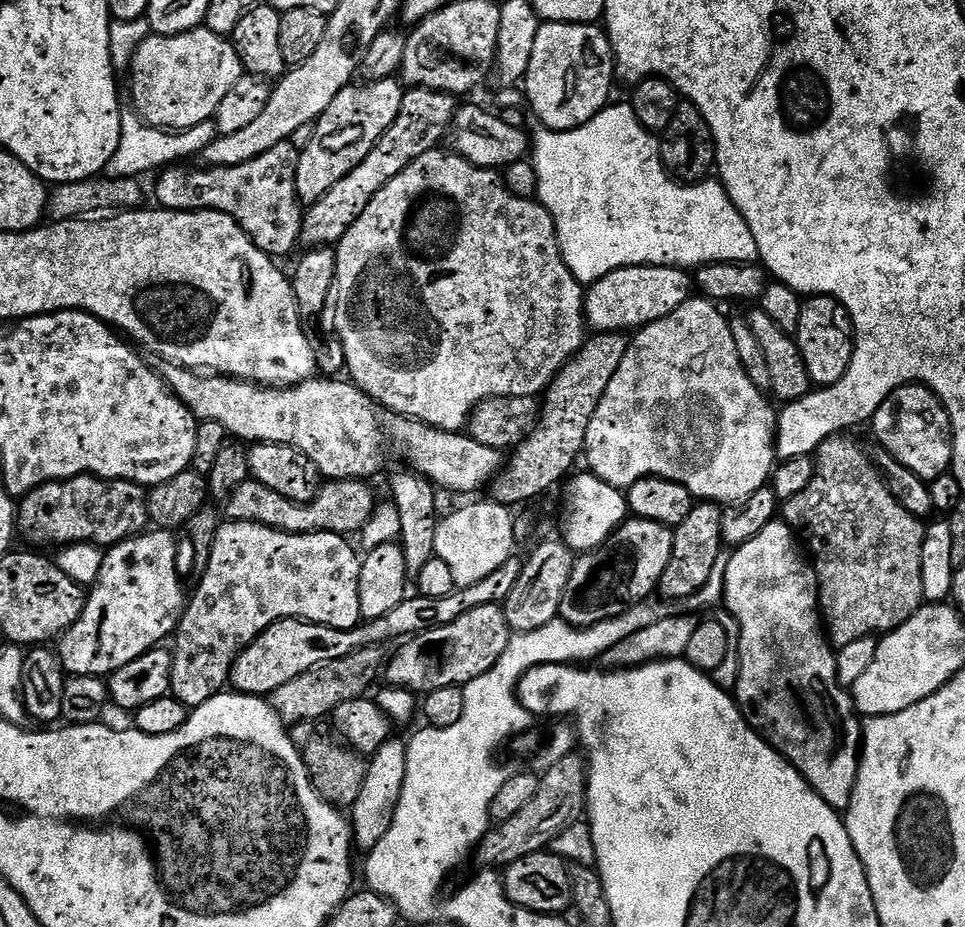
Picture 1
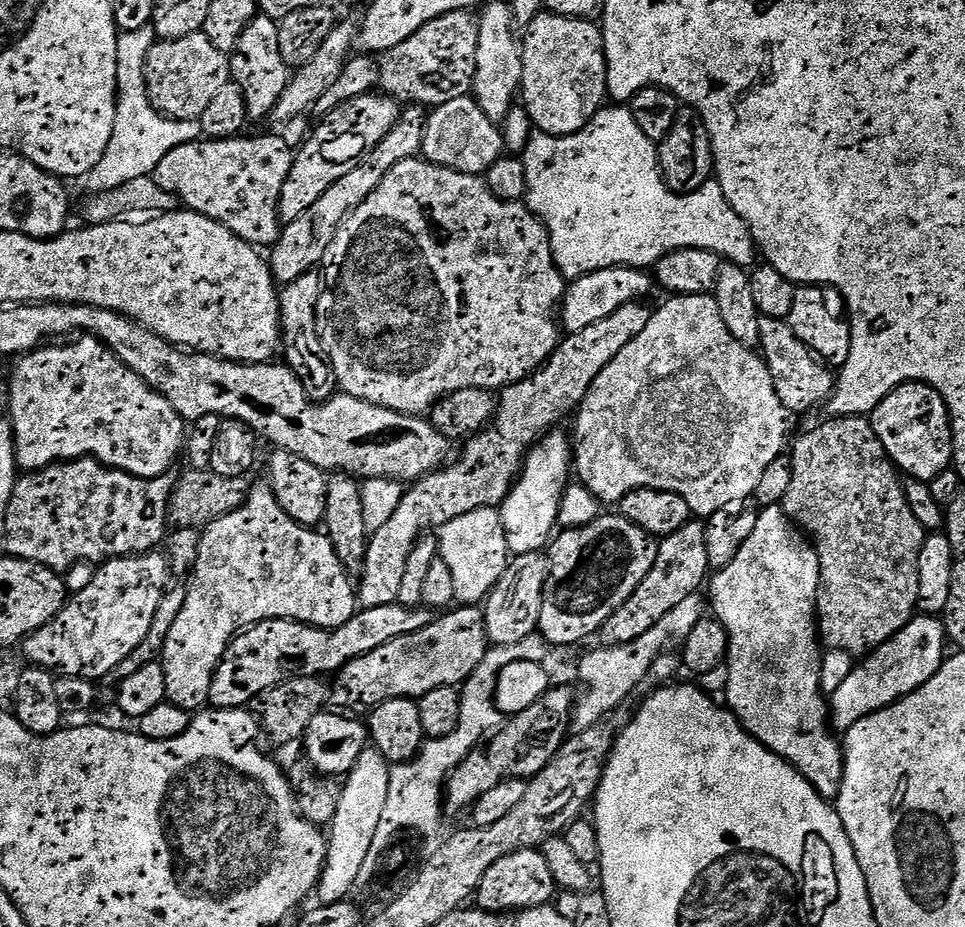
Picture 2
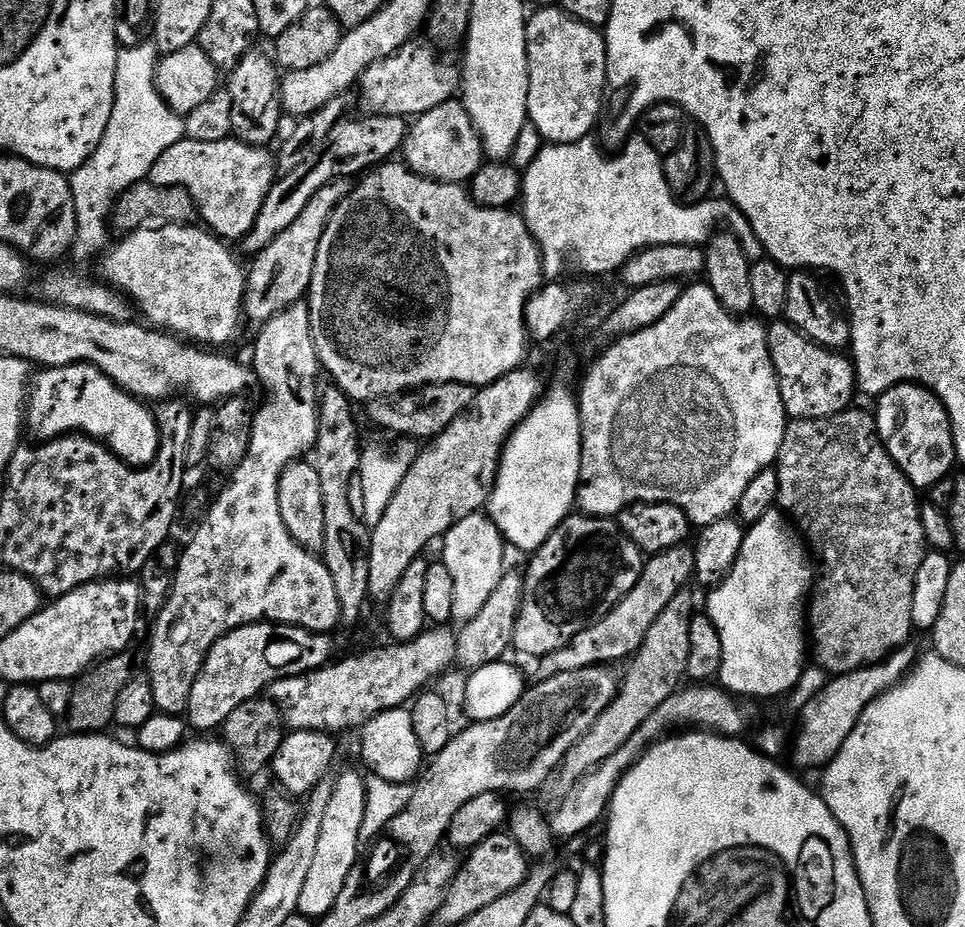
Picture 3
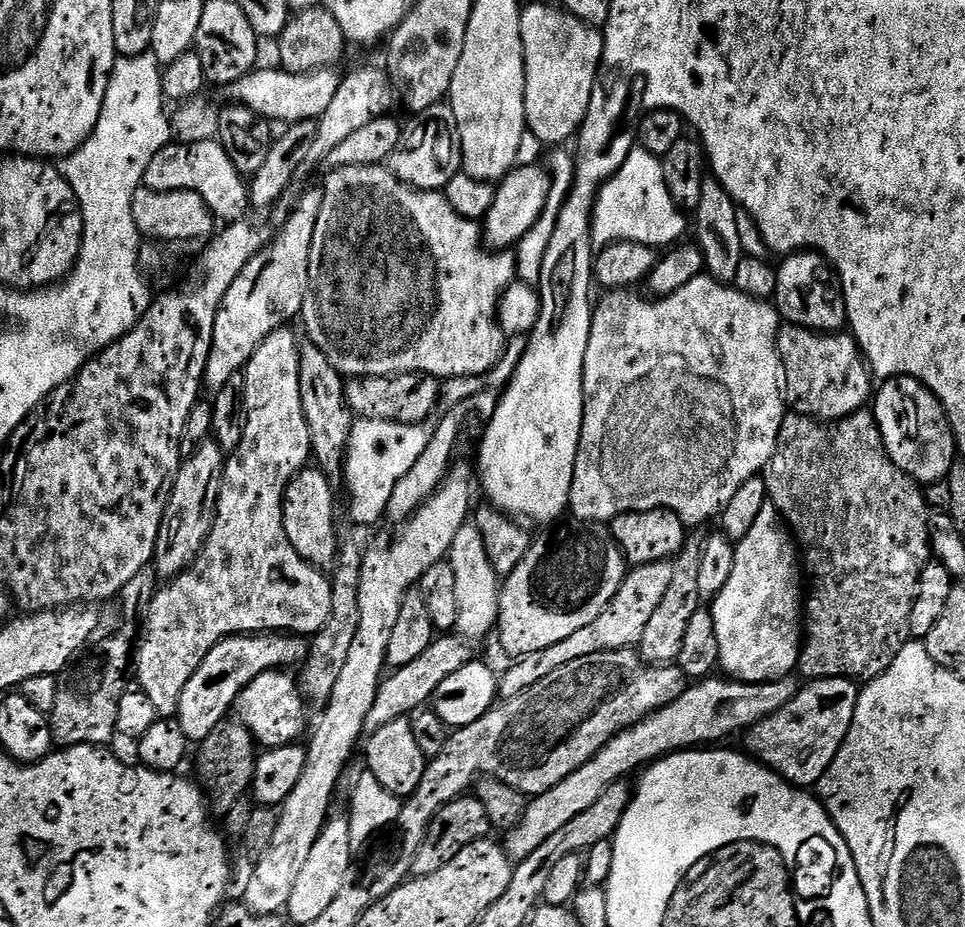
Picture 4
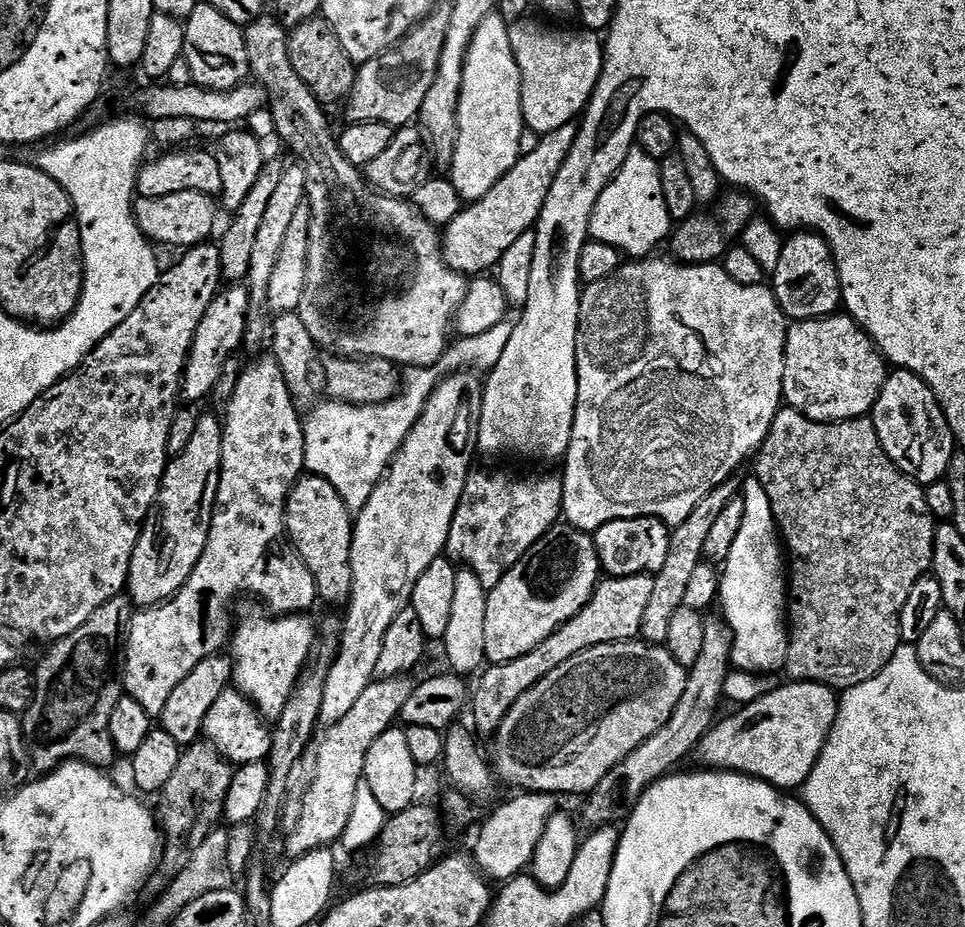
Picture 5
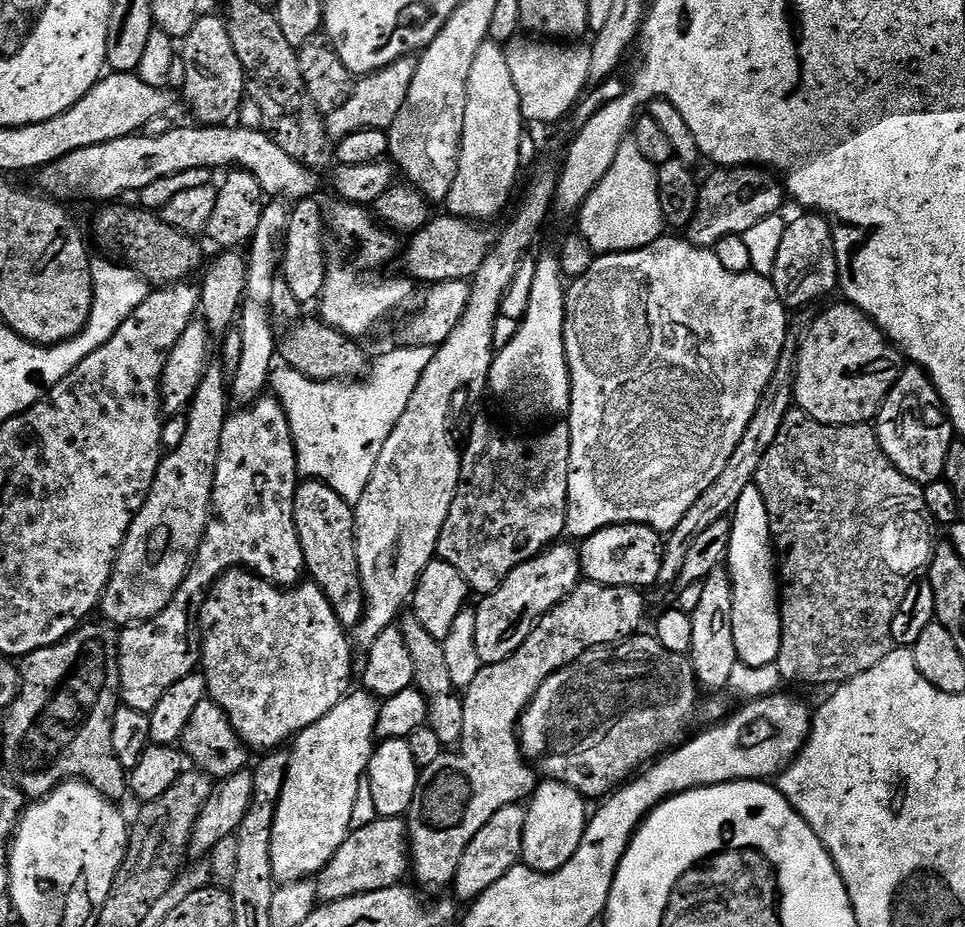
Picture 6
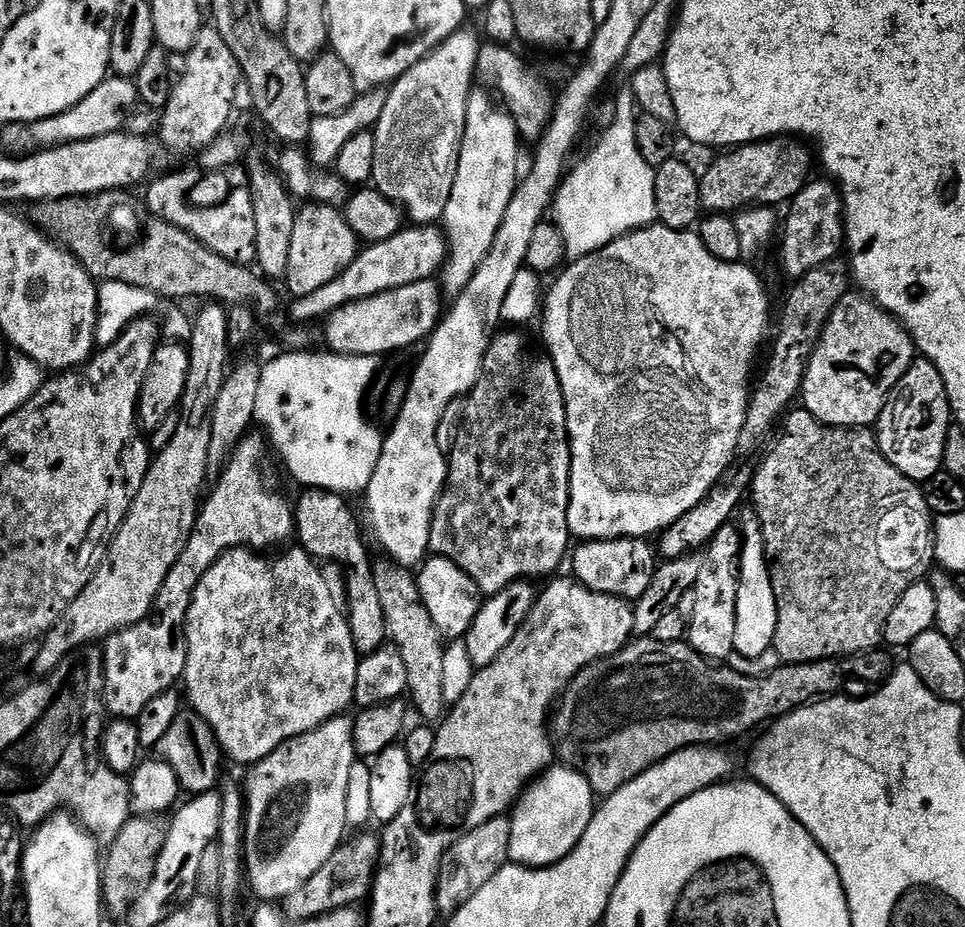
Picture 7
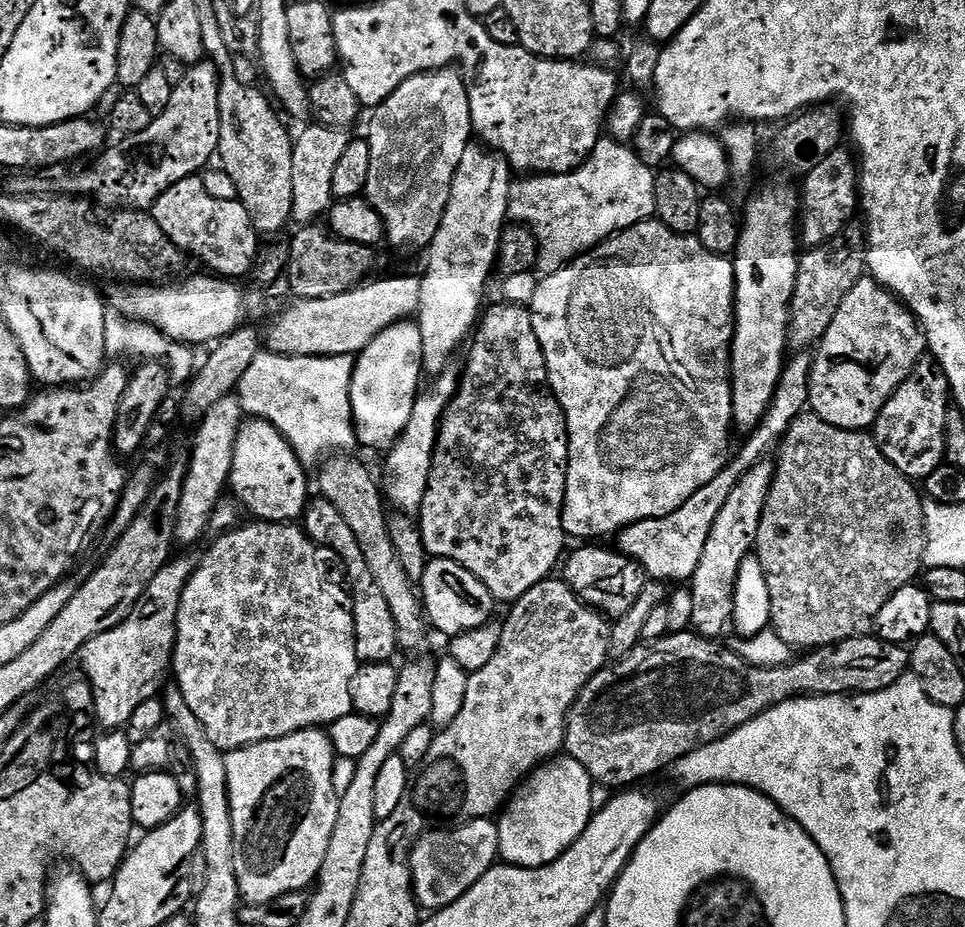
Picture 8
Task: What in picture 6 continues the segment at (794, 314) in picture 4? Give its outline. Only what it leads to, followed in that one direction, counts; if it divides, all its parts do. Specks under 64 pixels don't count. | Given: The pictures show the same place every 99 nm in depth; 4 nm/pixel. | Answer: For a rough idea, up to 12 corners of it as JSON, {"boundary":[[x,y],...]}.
{"boundary":[[785,223],[771,282],[789,310],[838,288],[832,227]]}

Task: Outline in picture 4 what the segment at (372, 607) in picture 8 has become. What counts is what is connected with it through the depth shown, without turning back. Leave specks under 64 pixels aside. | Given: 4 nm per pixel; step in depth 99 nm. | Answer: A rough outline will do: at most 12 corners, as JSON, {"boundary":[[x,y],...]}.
{"boundary":[[305,466],[284,491],[290,546],[313,568],[338,559],[332,484]]}

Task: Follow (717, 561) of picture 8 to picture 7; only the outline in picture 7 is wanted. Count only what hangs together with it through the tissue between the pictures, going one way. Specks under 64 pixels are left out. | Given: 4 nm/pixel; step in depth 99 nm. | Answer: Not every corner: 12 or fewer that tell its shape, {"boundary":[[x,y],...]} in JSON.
{"boundary":[[742,532],[702,552],[686,642],[713,662],[735,653]]}

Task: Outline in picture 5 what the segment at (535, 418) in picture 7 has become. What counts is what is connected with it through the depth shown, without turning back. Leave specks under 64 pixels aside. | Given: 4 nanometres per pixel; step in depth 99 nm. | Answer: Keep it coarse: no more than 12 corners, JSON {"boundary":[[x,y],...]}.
{"boundary":[[473,470],[447,555],[491,590],[558,523],[559,475]]}

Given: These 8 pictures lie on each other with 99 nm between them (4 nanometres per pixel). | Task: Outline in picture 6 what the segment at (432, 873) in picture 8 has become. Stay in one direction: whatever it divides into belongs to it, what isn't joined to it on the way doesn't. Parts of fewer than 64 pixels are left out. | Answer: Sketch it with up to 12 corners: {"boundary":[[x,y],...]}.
{"boundary":[[525,809],[498,810],[474,834],[454,881],[475,900],[521,863]]}

